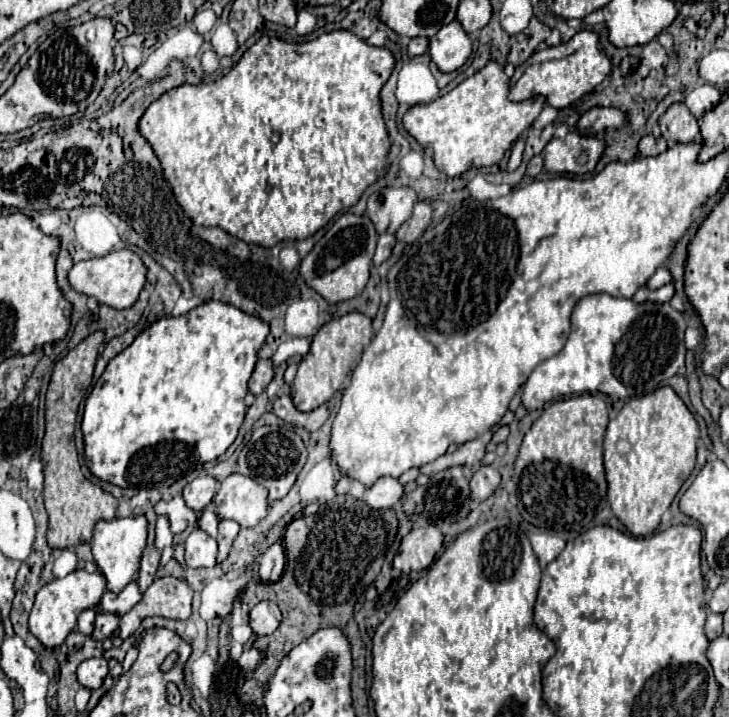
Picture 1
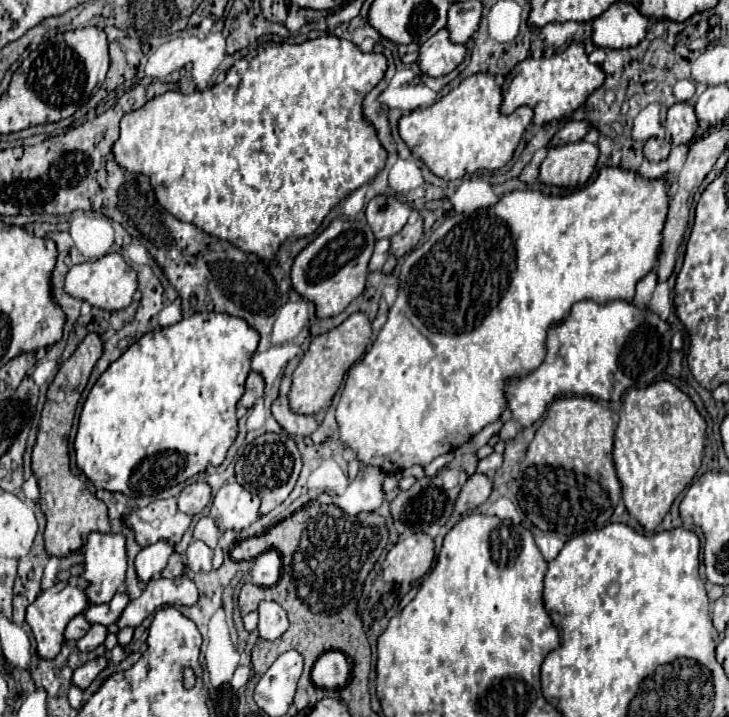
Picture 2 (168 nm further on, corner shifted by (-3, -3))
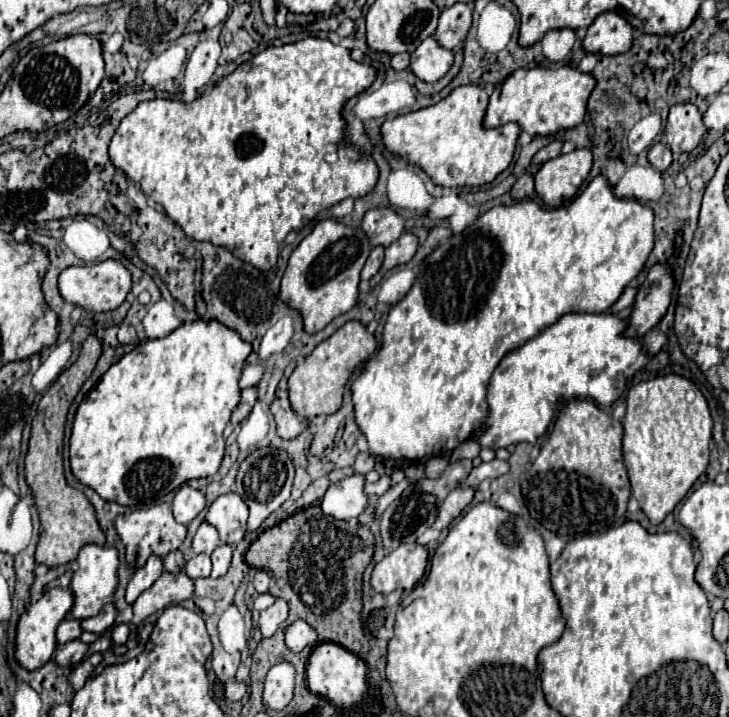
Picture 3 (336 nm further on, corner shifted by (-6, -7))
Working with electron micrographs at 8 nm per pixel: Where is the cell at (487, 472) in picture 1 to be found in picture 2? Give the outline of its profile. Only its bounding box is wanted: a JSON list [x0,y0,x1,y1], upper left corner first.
[454,473,492,515]

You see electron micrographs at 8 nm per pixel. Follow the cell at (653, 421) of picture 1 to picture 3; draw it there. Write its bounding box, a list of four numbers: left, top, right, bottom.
[623,375,713,525]

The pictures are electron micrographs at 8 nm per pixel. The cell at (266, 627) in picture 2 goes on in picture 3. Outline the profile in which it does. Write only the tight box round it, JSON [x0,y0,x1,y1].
[259,599,287,639]

